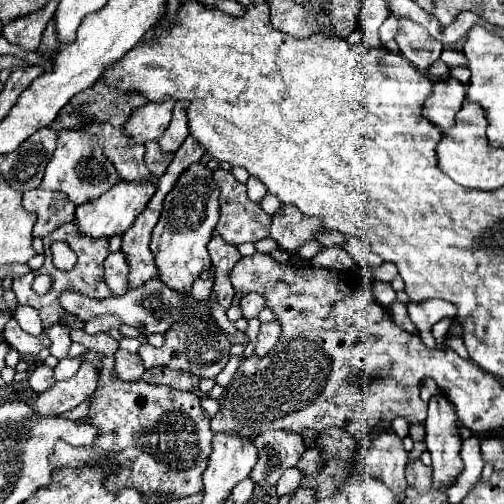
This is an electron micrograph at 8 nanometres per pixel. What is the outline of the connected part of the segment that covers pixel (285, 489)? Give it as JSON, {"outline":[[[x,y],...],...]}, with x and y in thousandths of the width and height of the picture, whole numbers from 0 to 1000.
{"outline":[[[591,929],[567,933],[567,940],[560,940],[556,952],[552,952],[552,960],[548,960],[548,980],[560,984],[560,980],[571,980],[571,976],[587,972],[591,956],[595,956],[595,933]]]}

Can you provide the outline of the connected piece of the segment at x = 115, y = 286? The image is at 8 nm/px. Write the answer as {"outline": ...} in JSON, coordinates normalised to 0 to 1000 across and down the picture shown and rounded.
{"outline":[[[242,500],[214,504],[206,516],[206,560],[222,575],[222,587],[250,583],[250,516],[242,512]]]}

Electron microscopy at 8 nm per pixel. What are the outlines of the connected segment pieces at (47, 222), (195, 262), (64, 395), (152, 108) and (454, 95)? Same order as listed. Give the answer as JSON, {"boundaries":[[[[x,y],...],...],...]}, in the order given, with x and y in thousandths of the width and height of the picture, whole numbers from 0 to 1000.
{"boundaries":[[[[71,373],[71,377],[48,381],[44,401],[48,401],[52,417],[60,417],[75,429],[75,437],[67,444],[67,468],[83,472],[99,456],[111,456],[115,448],[147,437],[151,409],[123,381]]],[[[385,321],[377,333],[369,333],[345,373],[333,381],[321,433],[302,464],[298,496],[310,504],[317,556],[349,579],[377,579],[385,552],[393,552],[401,536],[421,532],[409,484],[417,480],[429,440],[437,433],[437,373],[429,369],[421,345],[425,341],[401,321]]],[[[163,714],[155,738],[147,750],[131,758],[111,758],[103,770],[95,770],[83,790],[71,790],[67,813],[79,817],[83,825],[119,825],[135,813],[147,813],[159,798],[175,794],[194,766],[194,730]]],[[[333,194],[329,202],[294,202],[290,210],[270,214],[246,254],[246,266],[254,266],[270,286],[313,278],[337,246],[341,214],[341,194]]],[[[897,151],[865,159],[861,179],[845,202],[845,234],[853,234],[873,258],[893,258],[905,242],[905,222],[925,198],[925,175]]]]}

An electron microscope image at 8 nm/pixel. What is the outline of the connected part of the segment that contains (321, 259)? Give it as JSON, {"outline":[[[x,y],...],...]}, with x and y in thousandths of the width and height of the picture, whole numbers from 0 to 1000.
{"outline":[[[643,488],[619,516],[619,528],[639,528],[639,532],[698,532],[702,516],[698,508],[675,492],[675,488]]]}

